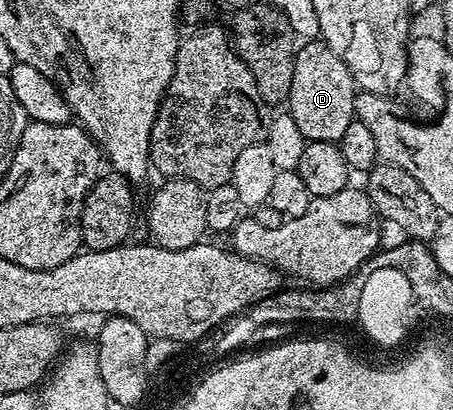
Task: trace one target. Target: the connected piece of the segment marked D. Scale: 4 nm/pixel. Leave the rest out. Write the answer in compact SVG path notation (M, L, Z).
M321 38L305 42L295 57L294 81L290 81L286 114L298 125L298 133L302 133L304 140L339 144L342 133L346 133L356 119L358 88L350 69Z

